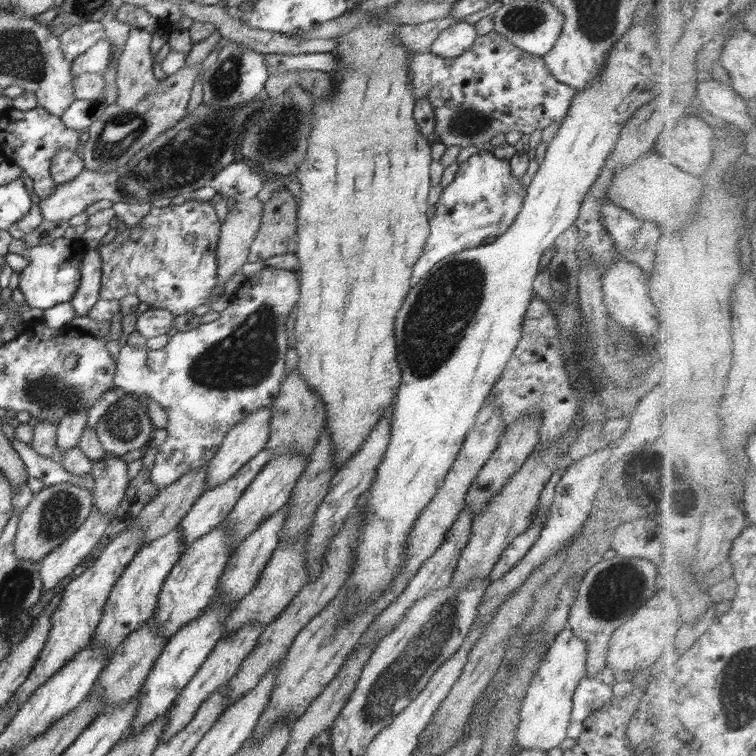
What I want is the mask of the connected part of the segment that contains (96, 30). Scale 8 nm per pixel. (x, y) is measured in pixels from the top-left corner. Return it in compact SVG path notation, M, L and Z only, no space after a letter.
M91 21L73 25L59 38L60 50L64 52L64 58L72 62L107 36L100 21Z

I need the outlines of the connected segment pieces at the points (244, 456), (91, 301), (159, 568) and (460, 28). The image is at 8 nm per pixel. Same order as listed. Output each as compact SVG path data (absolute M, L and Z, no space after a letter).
M271 406L259 408L259 410L246 416L244 420L241 420L236 426L232 427L232 430L226 433L218 452L207 462L204 491L230 480L251 458L254 458L261 450L267 448L271 416Z
M90 248L80 262L80 286L68 304L74 307L77 316L86 316L99 299L101 290L102 259L98 248Z
M178 525L176 529L150 543L148 546L140 548L134 559L126 566L126 569L116 581L112 592L106 601L103 615L96 628L93 645L97 648L107 648L110 656L114 654L115 648L128 639L128 635L142 625L146 625L148 620L153 618L153 614L158 606L158 595L162 590L163 582L176 562L180 560L184 548L182 544L182 527Z
M455 22L442 33L431 45L431 54L440 57L457 58L463 56L479 35L475 26L468 22Z

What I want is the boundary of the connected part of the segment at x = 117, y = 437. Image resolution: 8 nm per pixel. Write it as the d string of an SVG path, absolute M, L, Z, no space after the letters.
M128 394L110 405L96 424L98 440L109 455L115 456L144 446L155 429L146 404Z

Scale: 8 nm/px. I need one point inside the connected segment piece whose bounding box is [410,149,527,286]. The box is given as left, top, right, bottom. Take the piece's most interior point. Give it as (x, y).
(484, 198)

